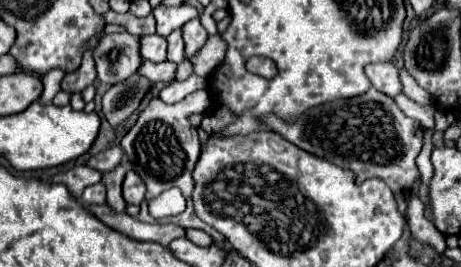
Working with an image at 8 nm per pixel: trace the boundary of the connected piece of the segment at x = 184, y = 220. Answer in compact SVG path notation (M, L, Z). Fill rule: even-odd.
M198 90L198 92L192 92L190 96L186 96L182 102L178 104L164 104L160 98L152 98L148 102L148 106L138 114L138 120L136 124L128 130L128 134L122 138L122 148L128 156L128 162L132 166L132 170L146 182L146 198L144 202L140 204L140 214L138 214L138 220L142 222L174 222L174 224L180 224L182 228L200 228L204 230L206 234L212 236L212 240L216 244L224 244L224 236L220 232L216 232L210 224L204 224L196 214L194 214L194 206L192 206L192 190L194 190L194 180L192 180L192 170L200 158L200 142L198 142L198 134L196 134L196 128L192 128L192 124L188 122L188 116L190 114L196 114L196 112L204 112L206 108L210 106L210 96L206 90ZM172 186L178 186L188 202L186 210L178 216L172 216L172 218L164 218L164 220L156 220L148 214L148 202L152 198L156 198L158 194L162 194L164 190L172 188Z

